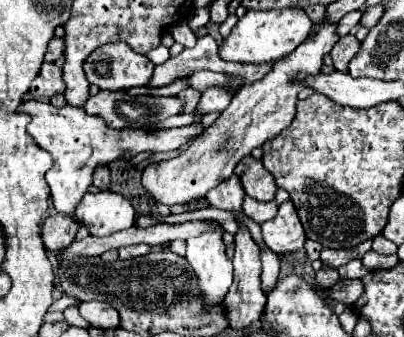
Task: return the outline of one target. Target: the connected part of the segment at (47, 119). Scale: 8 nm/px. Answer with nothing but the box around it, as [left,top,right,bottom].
[19,100,201,218]

